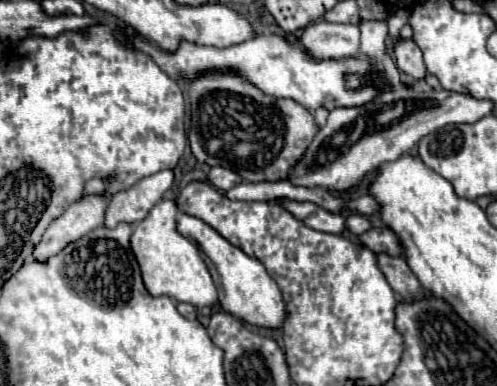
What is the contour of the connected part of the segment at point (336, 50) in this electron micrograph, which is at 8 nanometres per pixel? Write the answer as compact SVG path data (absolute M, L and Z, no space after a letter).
M326 20L312 22L298 38L314 58L348 58L358 54L360 30L352 24L330 24Z

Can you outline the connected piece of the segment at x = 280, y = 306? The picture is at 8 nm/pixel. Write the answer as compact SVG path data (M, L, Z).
M190 214L178 216L178 232L200 246L202 259L216 287L223 290L224 295L220 295L218 300L228 314L242 318L244 322L248 322L252 326L260 326L260 328L268 328L268 330L282 328L282 322L288 318L282 292L280 292L278 284L268 276L266 268L256 258L246 256L240 248L232 246L226 238L222 238L206 222L202 222L200 218L190 216Z

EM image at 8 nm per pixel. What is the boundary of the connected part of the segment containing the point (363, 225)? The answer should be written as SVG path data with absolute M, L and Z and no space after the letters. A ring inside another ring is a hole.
M352 214L352 216L348 216L346 226L348 226L348 230L352 230L352 232L354 232L354 234L358 234L358 236L372 228L370 220L368 220L366 216L362 216L362 214Z

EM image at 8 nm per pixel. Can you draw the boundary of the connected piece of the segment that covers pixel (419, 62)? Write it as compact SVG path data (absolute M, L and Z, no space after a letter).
M400 40L394 48L396 56L396 66L404 74L412 78L426 78L426 66L424 66L424 56L420 48L414 44L414 40Z

